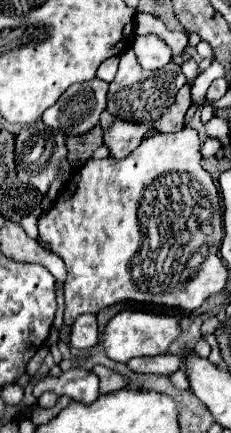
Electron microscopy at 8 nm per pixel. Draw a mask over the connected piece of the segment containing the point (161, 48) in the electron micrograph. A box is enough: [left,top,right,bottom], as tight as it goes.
[133,36,171,70]

